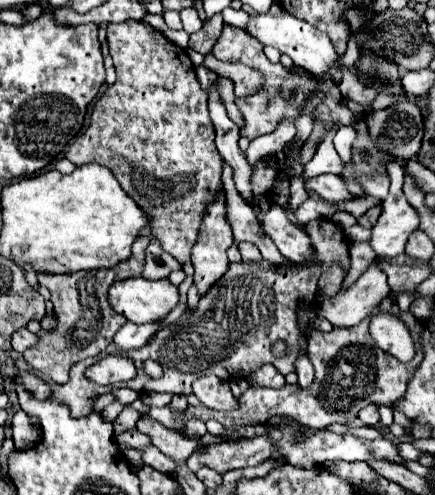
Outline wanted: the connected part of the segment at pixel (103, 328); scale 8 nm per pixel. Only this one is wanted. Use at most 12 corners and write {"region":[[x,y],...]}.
{"region":[[148,236],[110,270],[38,274],[58,324],[24,360],[66,384],[126,324],[108,288],[144,268]]}

